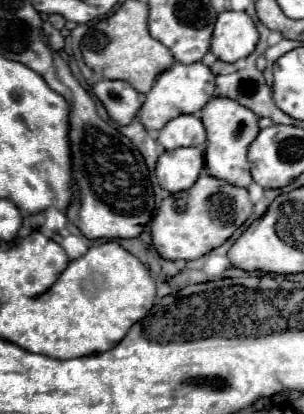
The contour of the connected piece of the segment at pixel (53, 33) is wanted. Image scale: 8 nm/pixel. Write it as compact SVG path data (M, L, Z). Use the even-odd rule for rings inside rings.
M45 22L45 24L43 24L43 32L45 32L45 36L49 38L49 46L51 46L55 52L63 50L65 42L63 42L63 36L59 34L59 30L55 30L49 22Z

